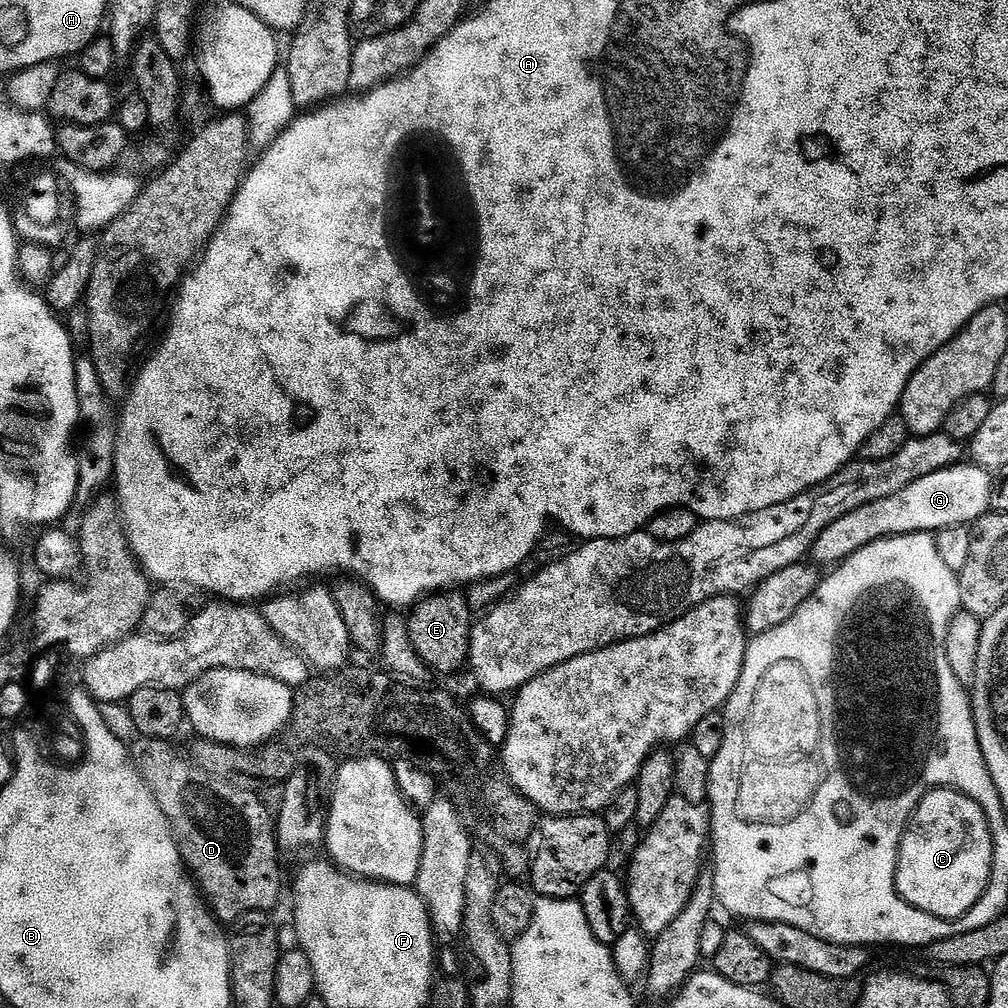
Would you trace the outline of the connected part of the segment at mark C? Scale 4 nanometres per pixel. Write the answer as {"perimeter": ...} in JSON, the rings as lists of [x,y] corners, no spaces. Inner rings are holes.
{"perimeter":[[[923,787],[897,839],[895,886],[900,886],[902,894],[921,915],[953,921],[962,918],[982,898],[990,882],[991,869],[992,839],[982,806],[955,788]],[[940,820],[948,820],[948,831],[924,832],[924,828],[940,828]]]}

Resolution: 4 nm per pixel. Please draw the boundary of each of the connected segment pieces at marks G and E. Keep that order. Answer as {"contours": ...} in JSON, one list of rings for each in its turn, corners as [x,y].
{"contours":[[[[975,462],[951,464],[934,474],[926,474],[894,494],[858,505],[856,509],[830,522],[812,544],[811,559],[820,566],[835,566],[850,559],[866,545],[886,536],[905,536],[911,532],[935,534],[950,526],[971,526],[990,511],[993,479],[993,473],[989,469],[982,468]]],[[[436,590],[411,605],[408,614],[408,637],[425,668],[448,676],[469,663],[474,609],[463,591]]]]}

